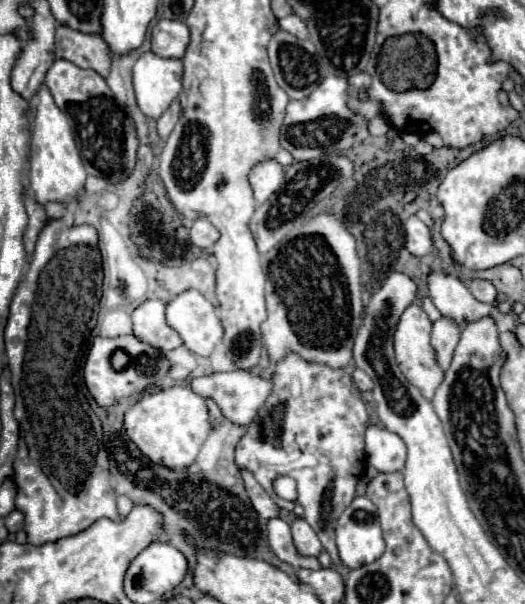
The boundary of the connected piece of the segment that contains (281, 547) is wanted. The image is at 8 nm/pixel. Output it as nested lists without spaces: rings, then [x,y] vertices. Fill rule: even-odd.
[[[274,518],[268,522],[268,542],[270,542],[270,548],[274,550],[274,554],[294,566],[296,570],[298,568],[320,568],[318,560],[312,558],[312,556],[302,556],[296,546],[294,546],[294,540],[292,540],[292,532],[290,532],[290,524],[284,522],[282,518]]]

